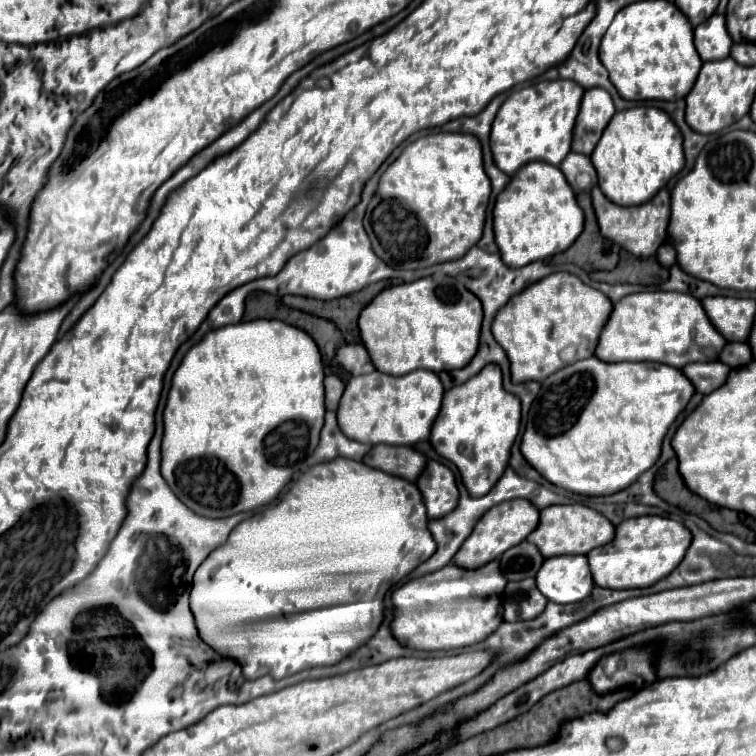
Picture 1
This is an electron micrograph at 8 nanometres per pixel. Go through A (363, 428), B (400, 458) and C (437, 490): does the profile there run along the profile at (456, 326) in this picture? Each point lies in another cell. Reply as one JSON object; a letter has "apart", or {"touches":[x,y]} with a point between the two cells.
{"A":{"touches":[405,373]},"B":"apart","C":"apart"}

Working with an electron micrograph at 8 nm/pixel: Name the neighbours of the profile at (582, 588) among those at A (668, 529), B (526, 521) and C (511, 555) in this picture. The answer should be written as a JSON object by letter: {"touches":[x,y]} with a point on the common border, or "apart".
{"A":{"touches":[589,570]},"B":"apart","C":{"touches":[539,569]}}

